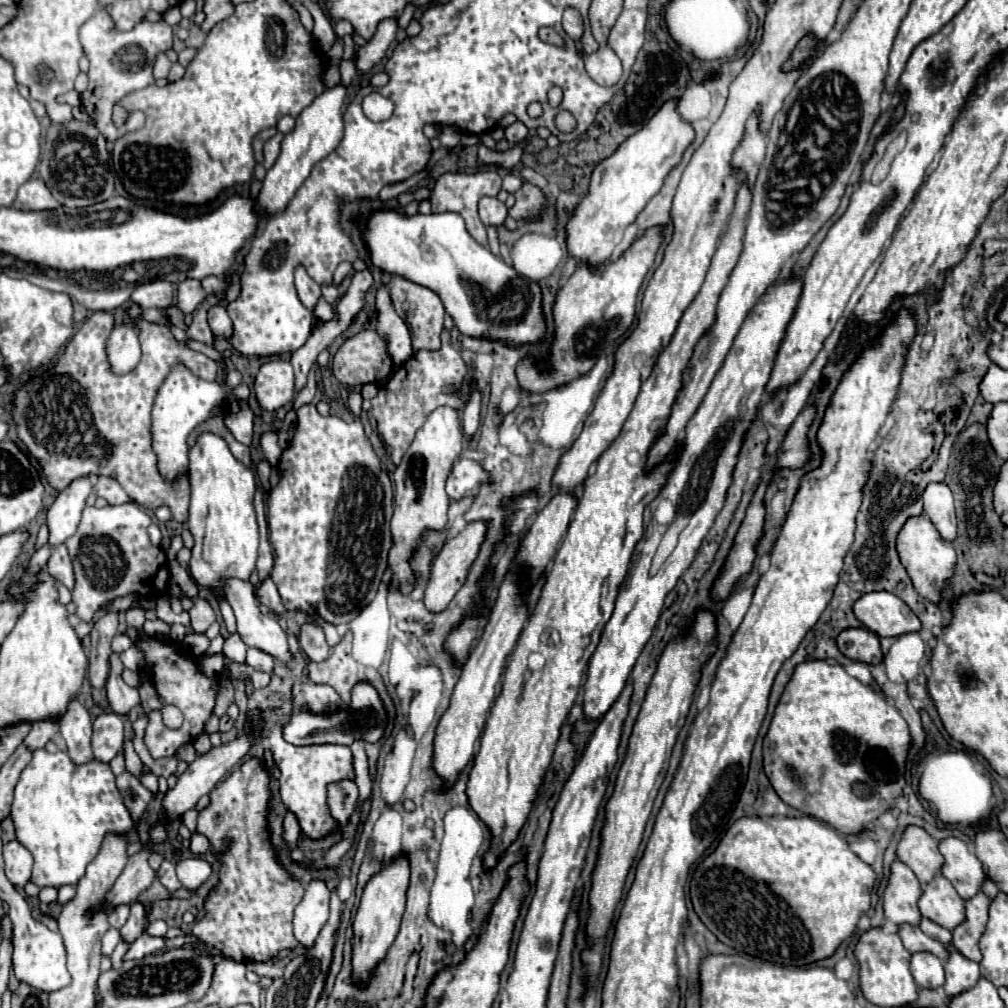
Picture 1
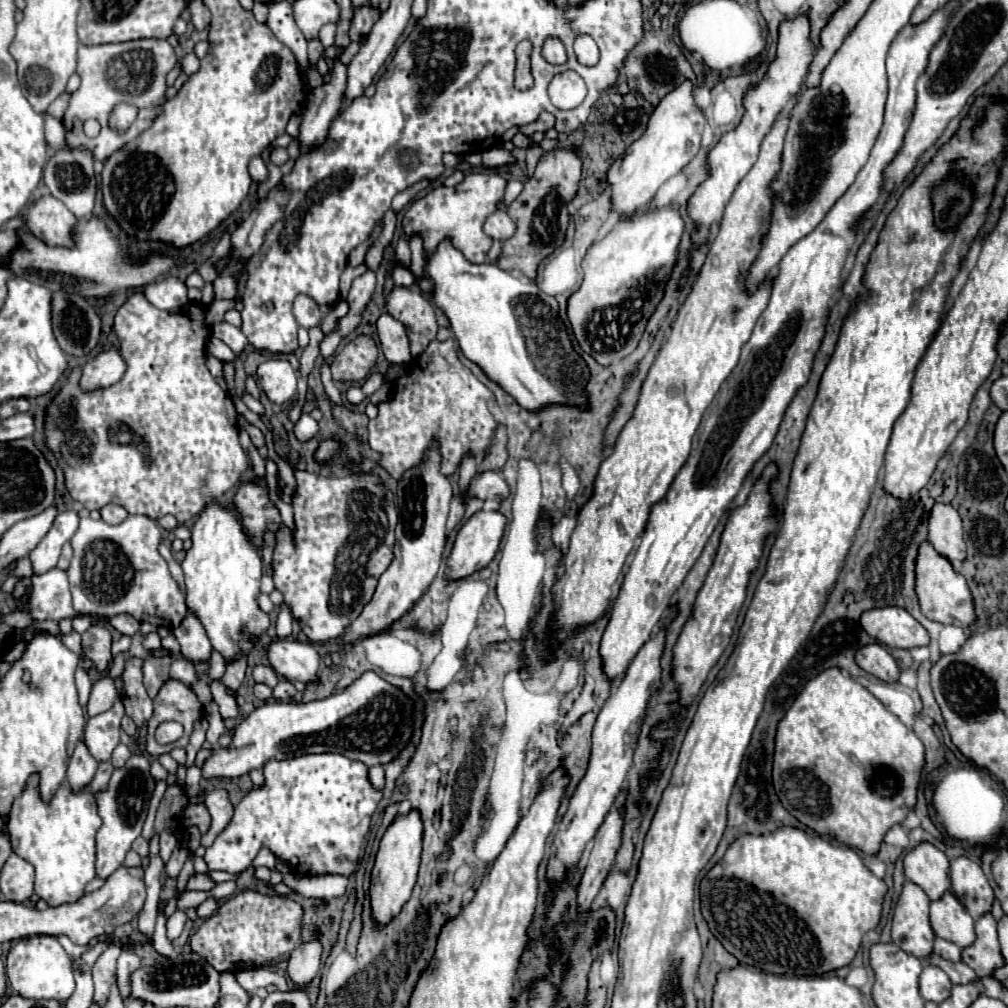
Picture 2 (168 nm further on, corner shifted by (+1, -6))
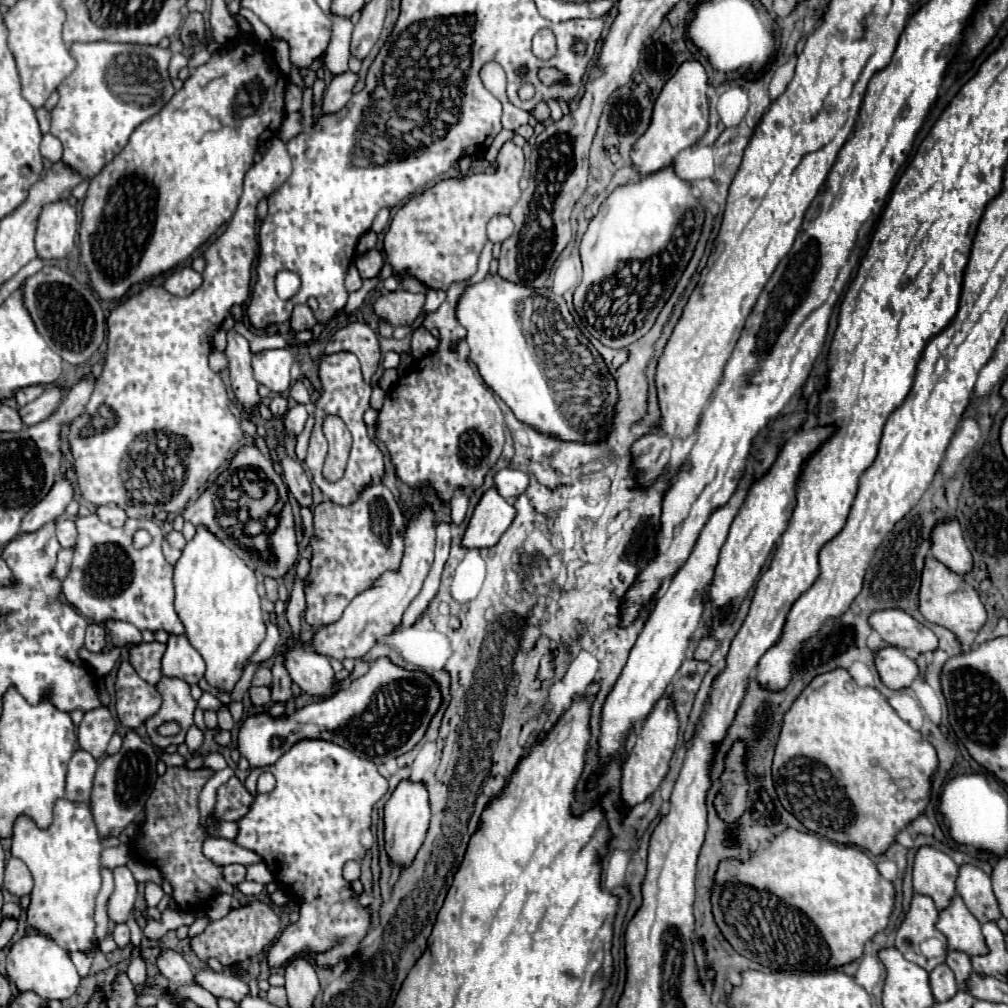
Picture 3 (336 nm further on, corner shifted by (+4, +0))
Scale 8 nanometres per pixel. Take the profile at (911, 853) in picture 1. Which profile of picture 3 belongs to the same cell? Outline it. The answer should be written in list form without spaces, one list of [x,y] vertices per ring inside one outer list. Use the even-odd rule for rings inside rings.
[[[921,847],[913,865],[913,889],[919,895],[927,895],[943,911],[955,897],[955,879],[959,865],[935,847]]]

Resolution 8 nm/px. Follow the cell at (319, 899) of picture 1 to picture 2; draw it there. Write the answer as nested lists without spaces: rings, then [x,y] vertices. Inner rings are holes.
[[[310,939],[292,951],[288,959],[288,975],[294,981],[294,985],[304,987],[318,975],[320,957],[322,957],[322,943],[318,939]]]

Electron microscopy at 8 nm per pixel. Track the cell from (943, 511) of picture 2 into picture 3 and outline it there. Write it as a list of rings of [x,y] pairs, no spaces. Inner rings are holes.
[[[949,521],[947,525],[935,527],[931,555],[957,575],[967,575],[973,569],[973,557],[965,545],[957,521]]]

